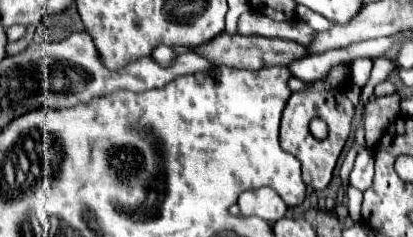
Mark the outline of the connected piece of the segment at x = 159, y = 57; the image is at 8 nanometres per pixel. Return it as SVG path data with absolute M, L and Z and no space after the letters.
M162 44L153 51L152 57L162 66L169 67L176 53L172 51L171 47Z

